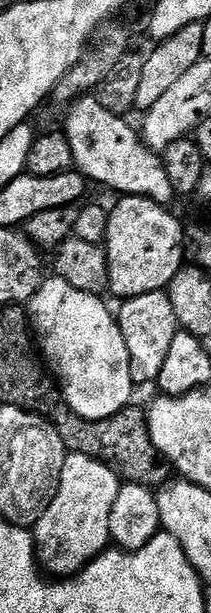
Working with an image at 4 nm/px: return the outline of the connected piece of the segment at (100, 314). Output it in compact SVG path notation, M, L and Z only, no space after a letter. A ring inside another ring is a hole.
M47 276L25 306L48 371L59 383L69 408L88 422L99 422L128 409L131 393L137 390L118 317L103 301L100 295L78 290L63 278Z

